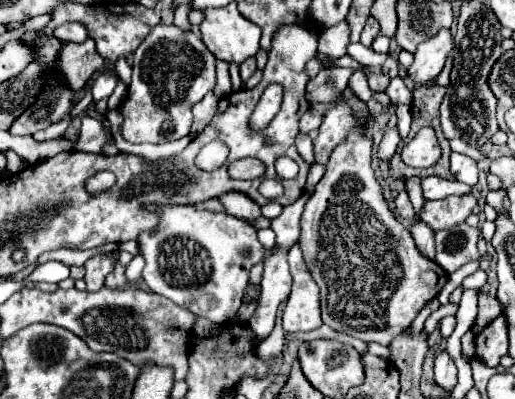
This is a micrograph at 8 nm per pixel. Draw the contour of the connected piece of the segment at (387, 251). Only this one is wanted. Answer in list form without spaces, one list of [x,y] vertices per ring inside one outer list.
[[[346,88],[342,96],[354,111],[357,127],[349,132],[345,142],[337,146],[337,150],[333,150],[333,154],[329,156],[327,172],[305,204],[299,242],[305,264],[313,280],[321,288],[323,322],[333,330],[345,332],[363,342],[377,342],[381,346],[387,346],[415,320],[419,310],[439,294],[439,290],[447,282],[447,272],[433,260],[421,256],[411,238],[411,232],[391,214],[371,170],[373,138],[362,128],[364,122],[371,122],[367,104],[359,100],[351,88]]]

